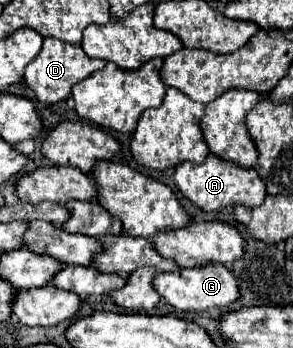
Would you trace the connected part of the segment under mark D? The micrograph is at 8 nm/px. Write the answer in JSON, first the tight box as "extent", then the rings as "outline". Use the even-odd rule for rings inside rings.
{"extent":[24,38,106,104],"outline":[[[44,38],[40,54],[24,70],[24,80],[36,92],[36,98],[40,102],[56,104],[56,102],[66,100],[70,96],[70,90],[72,90],[72,86],[76,82],[84,80],[86,76],[90,76],[92,72],[96,72],[96,70],[100,70],[104,66],[106,66],[104,60],[86,56],[86,52],[82,52],[80,46],[66,44],[66,42],[58,40],[58,38]]]}

